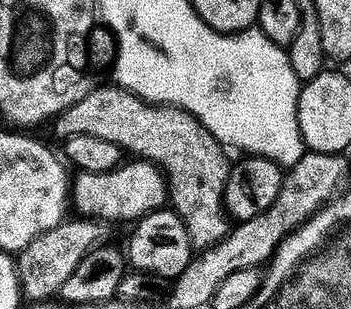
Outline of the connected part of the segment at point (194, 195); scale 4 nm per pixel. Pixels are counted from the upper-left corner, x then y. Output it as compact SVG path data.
M105 86L97 87L93 92L90 90L77 105L54 119L54 136L90 134L124 151L152 158L168 169L172 174L172 210L182 219L196 250L222 244L228 238L229 223L225 219L224 203L233 163L208 126L198 124L182 112L148 107L123 91Z

